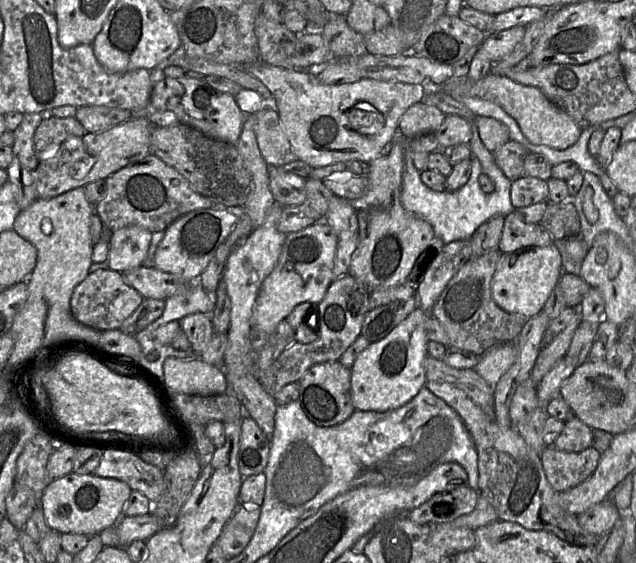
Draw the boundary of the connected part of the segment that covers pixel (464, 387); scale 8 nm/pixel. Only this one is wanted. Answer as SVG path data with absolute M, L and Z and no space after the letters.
M429 355L426 356L424 361L425 367L425 375L426 375L426 383L425 386L437 397L442 399L447 405L453 408L457 414L460 416L462 421L465 423L471 437L473 439L473 444L477 451L478 455L478 494L479 496L484 497L489 501L489 503L494 507L497 512L498 521L508 521L513 523L518 523L526 529L530 530L542 530L551 532L561 540L564 540L571 544L576 545L584 545L584 546L594 546L599 542L599 537L604 536L596 536L588 534L587 532L583 531L578 524L578 516L566 511L560 503L559 495L560 492L557 492L553 489L551 484L549 483L545 472L543 470L543 466L539 457L539 454L536 453L523 439L523 437L518 433L518 431L514 427L503 427L498 424L496 421L495 415L495 396L493 387L489 385L482 377L480 377L474 369L456 369L453 367L448 366L443 360L437 360Z

